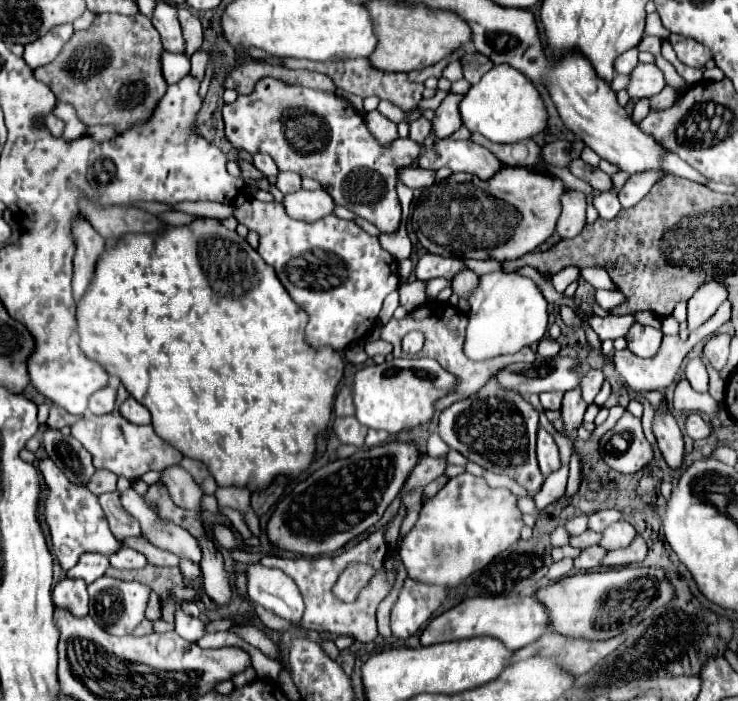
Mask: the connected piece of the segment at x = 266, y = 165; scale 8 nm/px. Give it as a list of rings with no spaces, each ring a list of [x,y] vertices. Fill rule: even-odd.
[[[255,155],[255,157],[253,157],[253,165],[255,165],[265,177],[273,177],[273,175],[279,173],[275,161],[273,161],[269,155]]]

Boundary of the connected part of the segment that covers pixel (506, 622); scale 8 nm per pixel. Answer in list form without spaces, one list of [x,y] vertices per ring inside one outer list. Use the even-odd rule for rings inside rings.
[[[471,597],[455,605],[453,609],[435,617],[421,633],[421,645],[435,645],[443,641],[469,639],[479,635],[489,635],[499,639],[509,651],[517,651],[533,641],[537,641],[549,625],[547,611],[535,597]]]

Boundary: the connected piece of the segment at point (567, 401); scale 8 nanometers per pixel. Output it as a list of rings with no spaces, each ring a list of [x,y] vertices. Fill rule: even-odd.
[[[575,387],[575,391],[567,391],[563,397],[563,421],[565,421],[565,435],[569,435],[573,429],[577,429],[583,421],[587,405],[583,403],[581,391],[579,387]]]

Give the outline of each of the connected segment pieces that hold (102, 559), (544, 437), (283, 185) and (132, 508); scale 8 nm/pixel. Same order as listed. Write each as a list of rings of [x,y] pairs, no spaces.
[[[83,555],[83,559],[79,559],[79,563],[71,571],[67,571],[67,577],[83,579],[89,585],[99,579],[107,567],[109,559],[105,555]]]
[[[539,429],[539,435],[537,435],[537,459],[544,478],[561,467],[559,447],[555,445],[553,437],[545,429]]]
[[[281,171],[277,175],[277,189],[281,193],[293,193],[293,191],[299,191],[301,189],[301,177],[297,173],[291,173],[291,171]]]
[[[127,489],[121,493],[121,503],[123,507],[141,523],[143,535],[159,549],[169,549],[179,557],[189,557],[191,561],[199,563],[201,561],[201,551],[197,545],[197,539],[185,531],[183,527],[175,523],[167,523],[153,513],[145,501],[135,493],[135,489]]]

